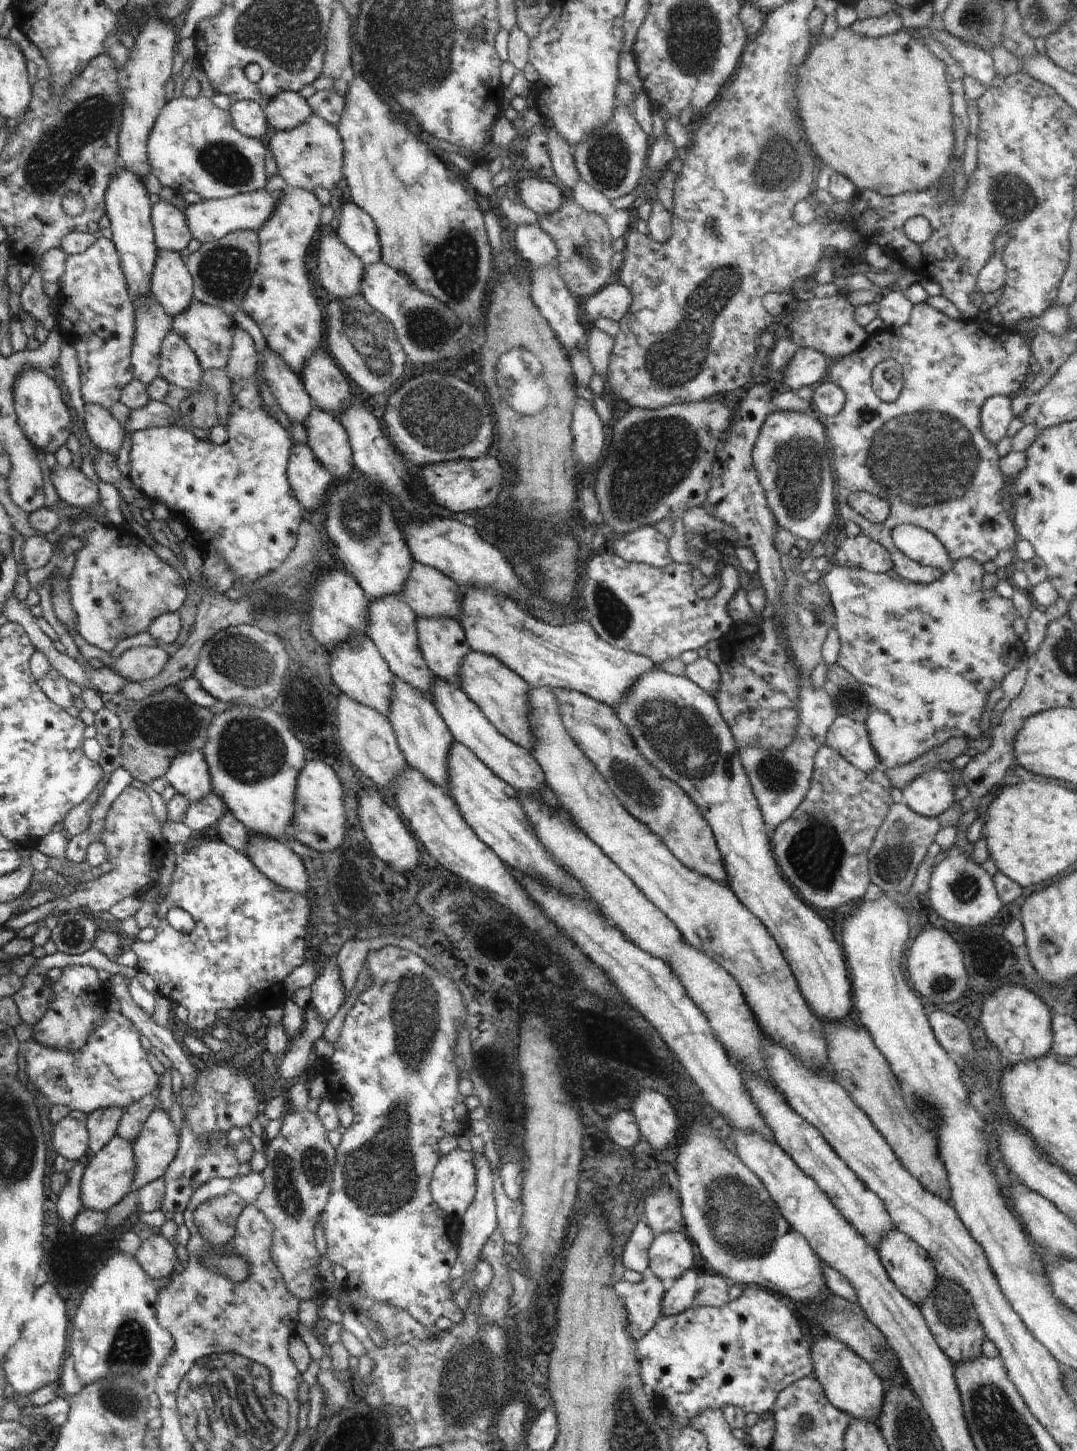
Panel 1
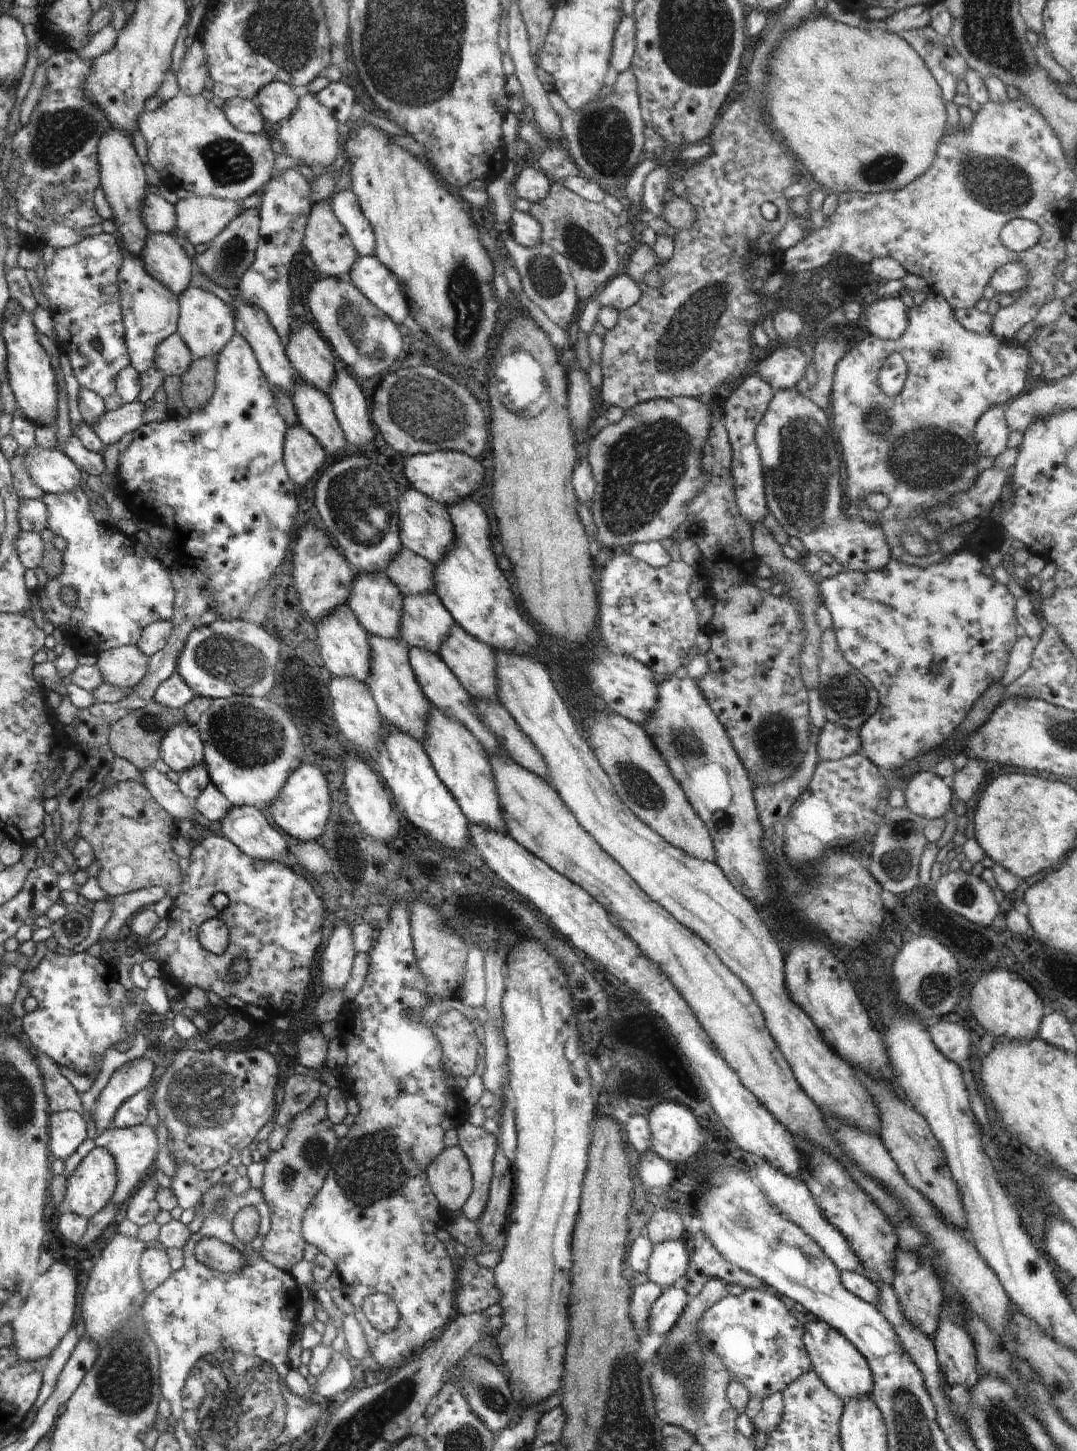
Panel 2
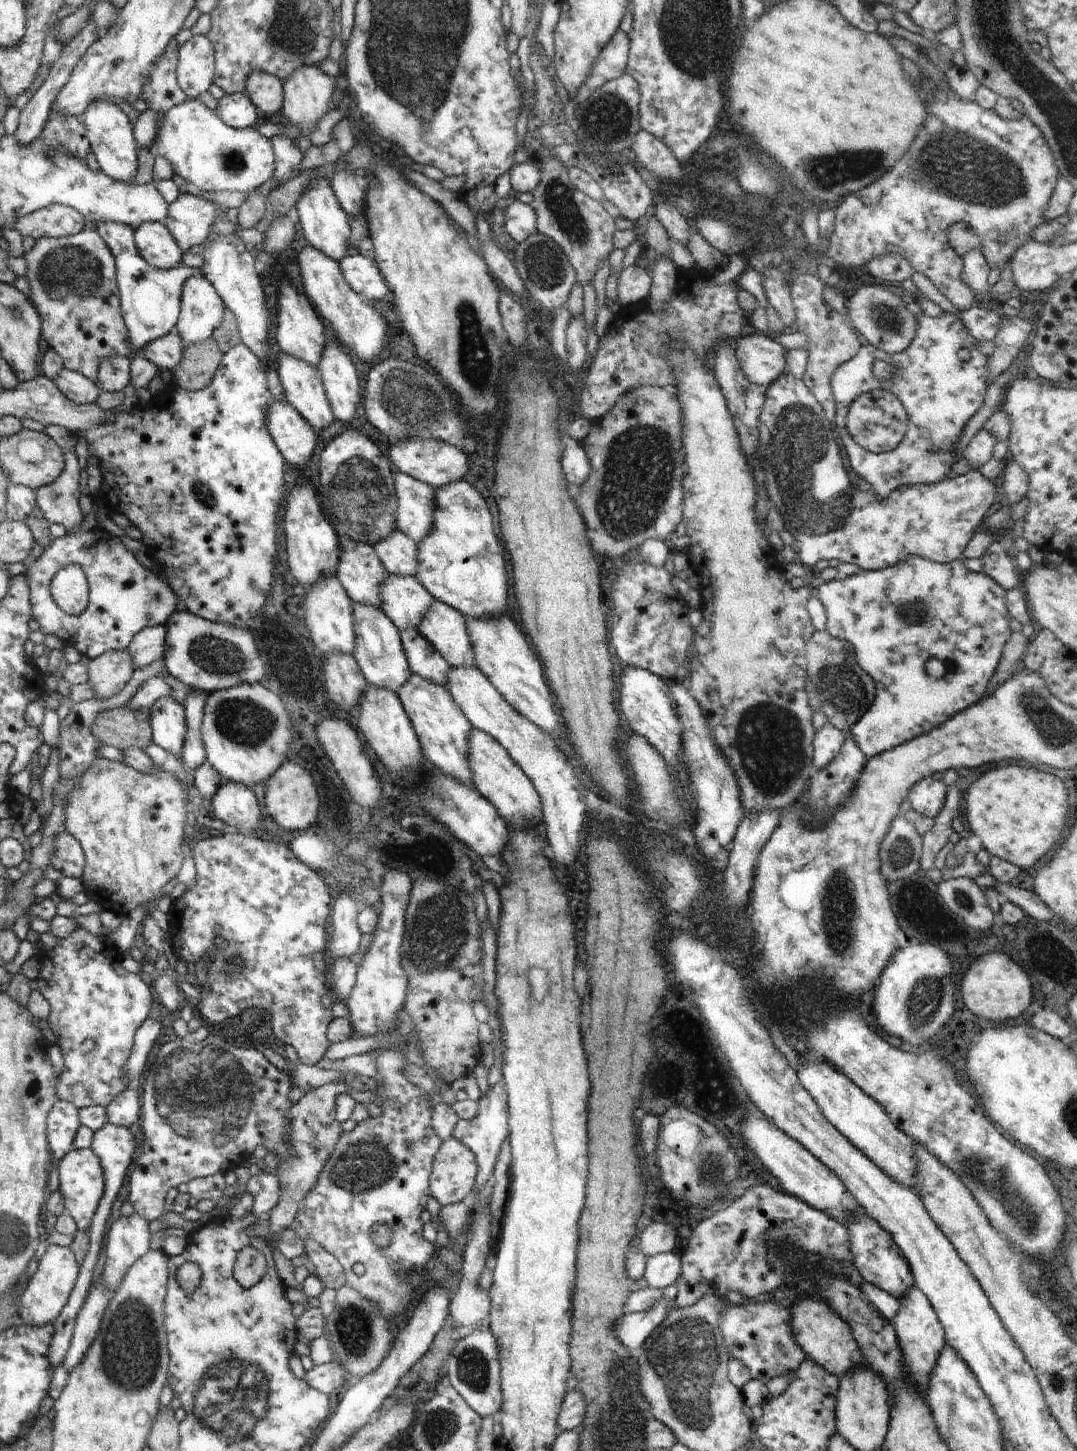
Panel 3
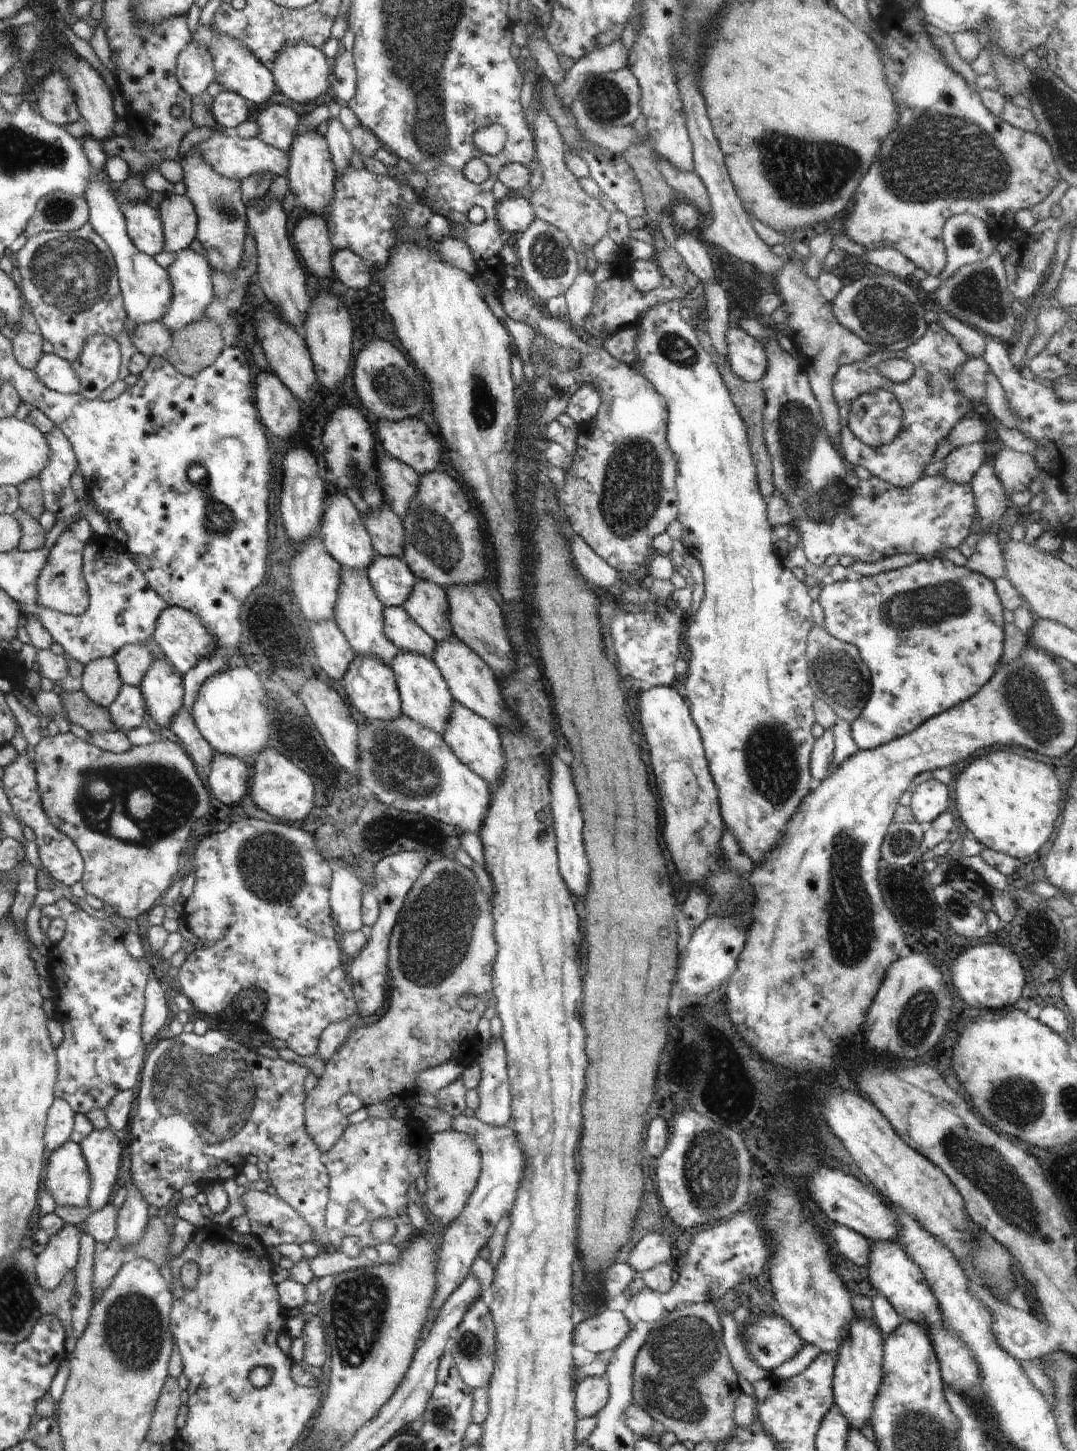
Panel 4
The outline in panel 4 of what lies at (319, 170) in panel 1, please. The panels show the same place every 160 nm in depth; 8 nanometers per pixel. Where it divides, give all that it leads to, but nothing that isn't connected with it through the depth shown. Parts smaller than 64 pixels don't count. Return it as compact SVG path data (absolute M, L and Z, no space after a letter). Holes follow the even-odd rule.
M306 41L289 42L277 54L273 63L265 62L274 77L277 90L294 102L305 104L313 99L324 99L324 95L330 92L329 78L331 76L332 64L321 49L310 46Z

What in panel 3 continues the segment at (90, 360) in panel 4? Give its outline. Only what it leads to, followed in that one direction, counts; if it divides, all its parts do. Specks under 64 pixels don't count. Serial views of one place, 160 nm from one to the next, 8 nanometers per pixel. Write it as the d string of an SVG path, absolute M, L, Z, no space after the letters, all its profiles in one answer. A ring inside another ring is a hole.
M114 356L114 358L106 358L104 362L100 362L98 384L100 384L101 391L124 392L125 388L131 384L131 378L128 358Z

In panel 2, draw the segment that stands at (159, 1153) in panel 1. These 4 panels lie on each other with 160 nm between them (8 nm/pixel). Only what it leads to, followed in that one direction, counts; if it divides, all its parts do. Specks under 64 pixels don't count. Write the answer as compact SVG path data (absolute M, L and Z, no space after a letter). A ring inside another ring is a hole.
M137 1125L132 1128L118 1129L112 1126L106 1132L99 1134L93 1142L95 1147L110 1150L110 1156L114 1156L118 1182L116 1182L116 1190L109 1204L120 1205L130 1198L134 1191L138 1190L138 1186L153 1172L159 1151L156 1128Z

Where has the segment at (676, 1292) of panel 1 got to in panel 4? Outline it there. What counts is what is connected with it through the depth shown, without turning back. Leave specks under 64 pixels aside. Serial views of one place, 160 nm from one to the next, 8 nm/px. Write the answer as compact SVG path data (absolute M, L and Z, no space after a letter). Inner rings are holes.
M609 1308L586 1317L574 1328L574 1344L594 1354L614 1350L624 1339L631 1337L630 1323L622 1312Z

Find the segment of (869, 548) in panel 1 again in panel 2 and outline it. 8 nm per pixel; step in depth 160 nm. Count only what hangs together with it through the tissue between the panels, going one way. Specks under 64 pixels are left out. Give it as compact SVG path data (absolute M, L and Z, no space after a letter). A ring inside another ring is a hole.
M790 388L790 390L774 390L772 400L770 401L762 420L758 423L755 432L755 441L761 452L762 466L765 468L766 472L765 499L767 502L767 510L774 515L774 518L776 518L778 522L780 522L789 537L796 536L796 538L800 538L800 542L804 544L804 548L806 548L808 553L828 552L828 554L841 564L846 571L860 571L861 573L866 574L870 571L882 570L882 568L891 561L892 553L879 524L876 521L873 523L870 521L864 522L864 520L861 520L860 518L857 518L854 522L846 520L845 509L842 505L842 492L840 489L840 460L834 449L834 438L832 437L831 430L832 424L828 420L827 414L821 408L818 408L818 406L816 406L816 404L814 404L807 396L805 397L801 392L798 392L798 390L794 390L794 388Z

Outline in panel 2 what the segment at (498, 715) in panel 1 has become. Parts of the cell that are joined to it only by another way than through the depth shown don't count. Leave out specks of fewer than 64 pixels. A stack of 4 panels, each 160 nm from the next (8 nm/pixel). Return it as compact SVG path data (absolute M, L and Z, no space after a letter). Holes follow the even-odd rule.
M456 623L449 635L442 639L436 653L471 697L499 702L497 698L497 678L495 676L495 656L493 650L487 644L468 634Z

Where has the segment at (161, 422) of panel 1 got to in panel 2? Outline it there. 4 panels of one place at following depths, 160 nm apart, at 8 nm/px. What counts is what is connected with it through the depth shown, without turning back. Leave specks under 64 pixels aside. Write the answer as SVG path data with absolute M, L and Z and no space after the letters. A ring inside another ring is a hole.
M140 401L125 403L113 411L106 411L98 420L89 424L96 436L107 446L118 442L124 434L139 429L142 422L142 414L145 405Z

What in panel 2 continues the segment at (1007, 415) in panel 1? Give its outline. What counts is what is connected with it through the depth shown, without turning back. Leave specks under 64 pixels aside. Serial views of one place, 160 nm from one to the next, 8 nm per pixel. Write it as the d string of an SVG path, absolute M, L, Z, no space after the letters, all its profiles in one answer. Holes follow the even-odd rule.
M1006 405L989 408L976 423L974 440L980 456L997 457L1007 447L1009 428L1004 416Z

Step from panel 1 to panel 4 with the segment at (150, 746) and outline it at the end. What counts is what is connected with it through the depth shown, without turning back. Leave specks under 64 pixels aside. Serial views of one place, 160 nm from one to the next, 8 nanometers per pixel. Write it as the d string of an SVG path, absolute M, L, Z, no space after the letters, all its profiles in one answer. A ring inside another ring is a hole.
M82 689L79 691L63 691L60 698L63 701L65 714L70 723L82 726L89 733L115 730L108 709L92 702Z

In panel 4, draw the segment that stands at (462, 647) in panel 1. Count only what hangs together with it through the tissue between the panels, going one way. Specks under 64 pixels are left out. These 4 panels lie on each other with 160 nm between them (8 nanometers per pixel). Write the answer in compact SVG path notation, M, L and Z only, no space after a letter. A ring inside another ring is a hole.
M376 553L365 571L384 607L401 606L417 583L410 568L398 557Z

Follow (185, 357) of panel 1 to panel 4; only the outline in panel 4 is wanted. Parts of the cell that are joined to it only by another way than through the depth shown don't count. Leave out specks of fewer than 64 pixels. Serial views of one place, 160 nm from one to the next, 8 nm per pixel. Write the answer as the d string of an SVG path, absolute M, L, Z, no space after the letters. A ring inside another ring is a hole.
M150 321L141 325L136 325L131 335L131 341L139 352L149 356L163 357L170 348L171 336L160 321Z

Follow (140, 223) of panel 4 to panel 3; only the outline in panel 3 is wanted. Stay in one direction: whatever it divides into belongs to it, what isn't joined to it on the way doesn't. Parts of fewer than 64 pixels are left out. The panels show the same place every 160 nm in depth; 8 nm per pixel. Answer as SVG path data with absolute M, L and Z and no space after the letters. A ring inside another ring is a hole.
M146 222L134 230L139 254L158 270L172 270L182 264L184 252L164 223Z

